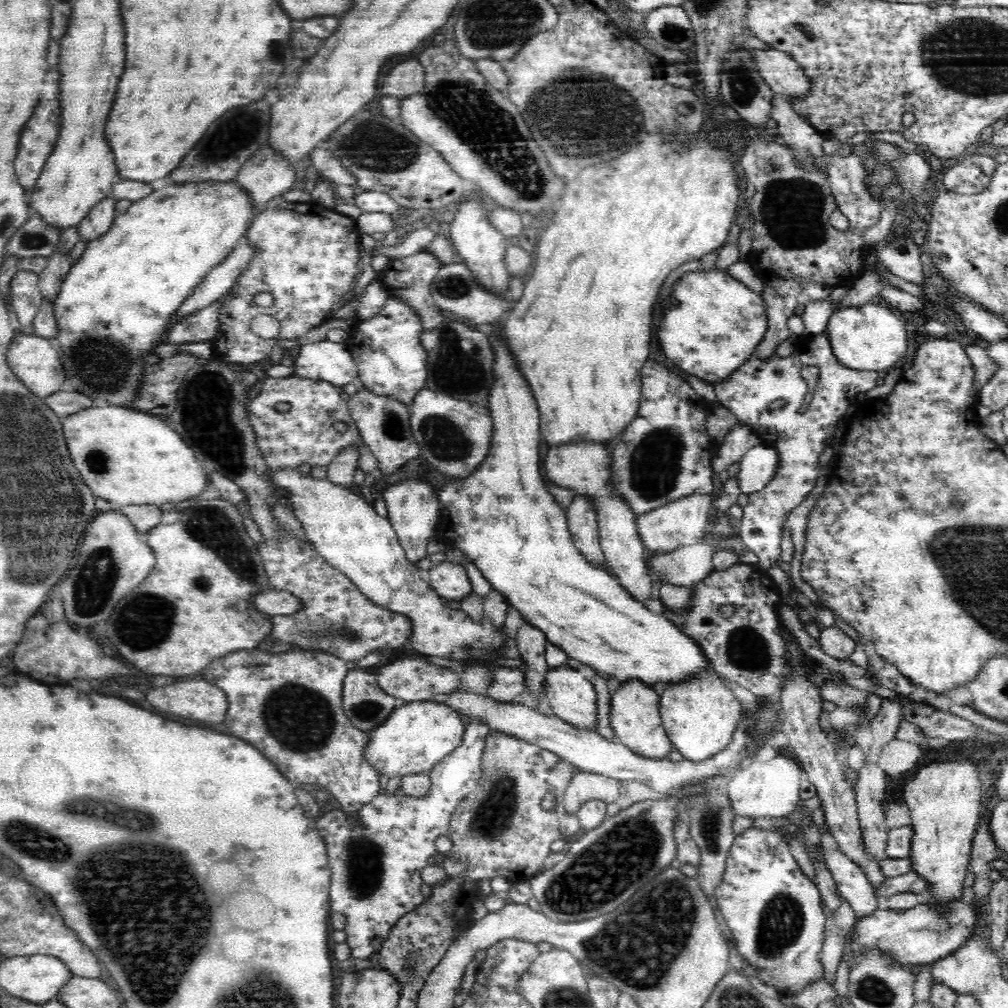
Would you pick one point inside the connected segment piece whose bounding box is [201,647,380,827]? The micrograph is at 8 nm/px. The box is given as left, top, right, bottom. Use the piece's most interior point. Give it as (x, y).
(295, 697)

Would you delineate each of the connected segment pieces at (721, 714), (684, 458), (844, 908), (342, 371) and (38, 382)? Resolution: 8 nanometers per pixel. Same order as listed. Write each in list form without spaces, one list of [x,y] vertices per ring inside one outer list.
[[[700,670],[686,682],[668,683],[659,702],[664,730],[686,760],[702,762],[724,750],[744,718],[742,703],[712,670]]]
[[[648,359],[644,368],[640,370],[642,385],[639,399],[638,414],[626,426],[620,442],[614,446],[611,454],[613,459],[613,486],[616,486],[618,495],[630,504],[634,514],[644,514],[666,506],[670,502],[694,494],[712,494],[712,478],[714,471],[712,462],[718,454],[718,449],[705,435],[705,404],[699,395],[690,386],[689,381],[684,382],[680,376],[672,374],[656,361]]]
[[[842,897],[836,910],[825,913],[825,940],[820,952],[820,959],[826,980],[831,986],[836,981],[836,972],[842,954],[846,934],[856,922],[856,911],[852,905]]]
[[[326,337],[319,342],[302,345],[298,356],[294,360],[294,366],[293,374],[300,376],[300,378],[322,379],[340,387],[350,384],[352,380],[358,377],[354,357],[352,357],[352,353],[347,349],[345,343],[332,342]]]
[[[28,331],[15,335],[6,353],[11,371],[38,396],[50,396],[57,393],[66,380],[62,363],[60,363],[58,348],[52,347],[50,339],[42,338]]]

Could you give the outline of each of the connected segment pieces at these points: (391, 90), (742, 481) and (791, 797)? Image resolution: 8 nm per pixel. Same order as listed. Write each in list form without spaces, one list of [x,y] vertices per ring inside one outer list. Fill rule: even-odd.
[[[406,60],[396,64],[382,82],[383,94],[398,99],[412,96],[424,89],[425,68],[419,60]]]
[[[754,445],[739,460],[738,481],[744,495],[758,493],[772,478],[780,466],[780,457],[772,446]]]
[[[777,756],[774,760],[756,759],[750,766],[741,768],[728,782],[727,797],[736,816],[762,818],[762,816],[785,817],[798,808],[800,802],[800,782],[805,775],[800,764],[788,756]]]

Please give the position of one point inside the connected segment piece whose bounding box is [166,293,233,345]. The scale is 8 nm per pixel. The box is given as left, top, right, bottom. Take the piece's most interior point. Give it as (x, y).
(202, 325)

